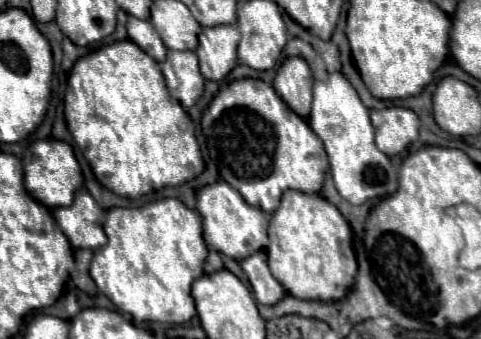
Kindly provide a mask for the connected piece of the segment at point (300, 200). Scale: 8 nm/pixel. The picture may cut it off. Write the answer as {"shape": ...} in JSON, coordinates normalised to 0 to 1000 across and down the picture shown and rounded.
{"shape":[[[595,560],[582,614],[557,667],[561,726],[557,779],[565,814],[615,879],[628,885],[707,885],[740,814],[740,755],[732,737],[728,667],[694,602],[657,572]]]}

